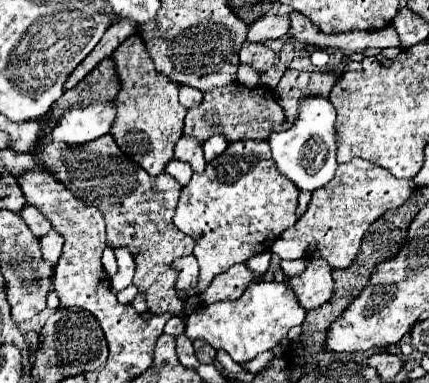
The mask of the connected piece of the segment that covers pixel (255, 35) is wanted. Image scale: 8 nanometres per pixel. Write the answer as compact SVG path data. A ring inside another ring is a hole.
M271 16L271 18L259 18L249 26L247 42L265 42L269 38L283 38L289 30L289 18L287 16Z

